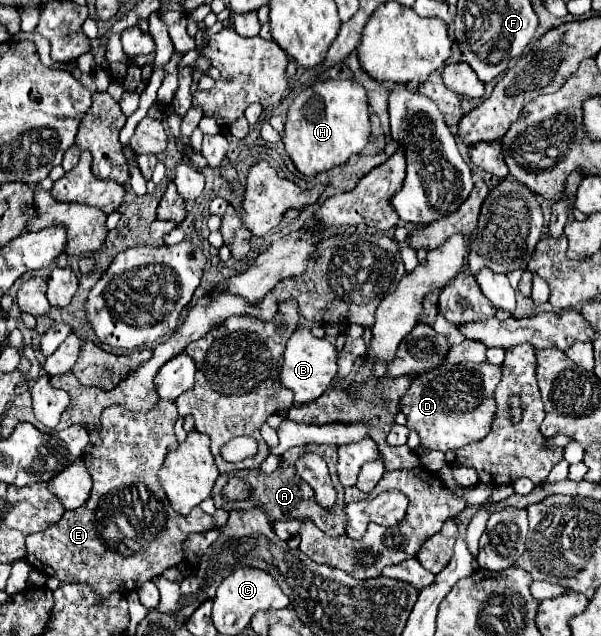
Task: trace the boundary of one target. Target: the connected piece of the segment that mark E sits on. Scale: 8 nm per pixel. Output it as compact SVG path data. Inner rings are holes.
M159 401L151 411L141 413L141 411L129 411L127 407L113 405L107 407L101 415L101 431L91 433L91 443L85 449L85 467L91 473L93 479L93 489L85 505L81 505L75 511L65 511L61 521L55 523L53 527L33 533L27 537L27 561L41 573L57 577L61 583L85 583L95 589L95 593L101 599L107 599L113 591L119 591L123 585L127 591L135 591L141 583L161 575L167 567L175 567L183 561L183 551L181 543L183 539L193 533L193 531L209 531L215 527L213 515L205 513L201 507L193 507L191 515L183 517L173 511L169 501L165 499L165 491L157 479L157 471L165 459L165 455L173 449L177 449L179 441L175 437L175 421L177 421L177 407L173 401ZM131 525L139 535L145 537L143 543L133 545L133 541L123 539L121 545L127 543L129 551L103 551L103 531L113 533L119 529L121 533Z

